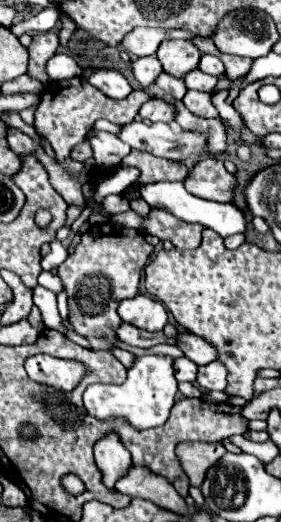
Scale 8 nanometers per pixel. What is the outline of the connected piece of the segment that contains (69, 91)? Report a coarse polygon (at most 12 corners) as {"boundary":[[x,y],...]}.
{"boundary":[[84,77],[50,81],[34,127],[56,161],[98,119],[134,121],[142,89],[110,99]]}

